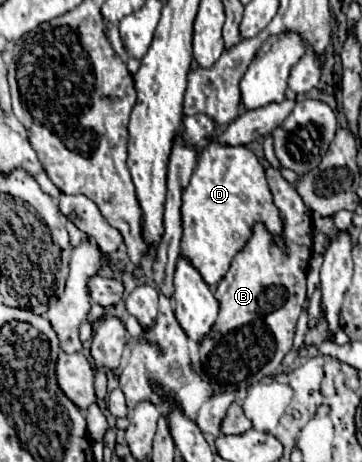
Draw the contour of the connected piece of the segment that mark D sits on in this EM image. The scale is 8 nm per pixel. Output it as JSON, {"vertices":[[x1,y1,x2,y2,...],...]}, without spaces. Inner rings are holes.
{"vertices":[[212,142,198,156,186,194,182,194,182,254,194,262,206,284,218,284,228,272,232,258,250,240,256,222,262,222,280,244,284,222,272,202,262,164,246,146,218,146]]}

